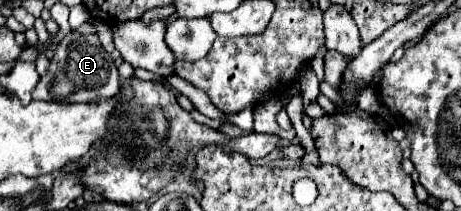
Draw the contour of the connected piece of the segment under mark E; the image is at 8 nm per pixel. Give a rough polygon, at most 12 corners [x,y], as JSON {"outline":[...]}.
{"outline":[[67,34],[33,90],[63,104],[111,98],[113,58],[95,34]]}

